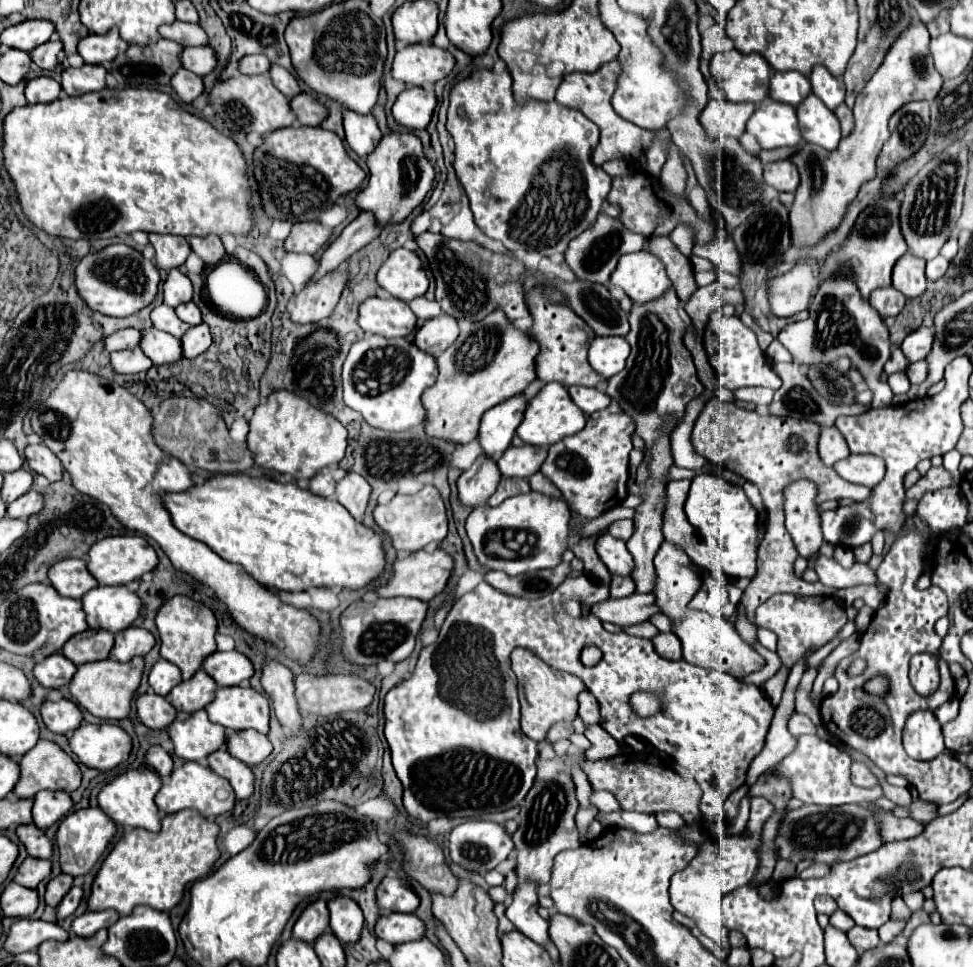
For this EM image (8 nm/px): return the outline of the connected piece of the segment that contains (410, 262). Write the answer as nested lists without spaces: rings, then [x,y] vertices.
[[[405,248],[391,252],[377,272],[377,282],[391,296],[411,302],[417,296],[423,296],[429,288],[429,278],[425,274],[421,258]]]

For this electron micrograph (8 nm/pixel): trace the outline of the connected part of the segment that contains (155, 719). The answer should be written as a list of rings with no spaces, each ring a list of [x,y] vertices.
[[[155,692],[141,694],[135,704],[137,704],[139,720],[147,728],[153,728],[153,730],[167,728],[175,720],[175,714],[177,714],[177,710],[169,704],[169,700]]]

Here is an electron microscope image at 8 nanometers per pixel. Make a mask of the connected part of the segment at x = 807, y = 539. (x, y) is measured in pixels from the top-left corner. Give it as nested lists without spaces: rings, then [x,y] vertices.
[[[795,480],[783,490],[785,496],[785,526],[791,534],[799,556],[809,558],[823,542],[819,528],[817,486],[811,480]]]

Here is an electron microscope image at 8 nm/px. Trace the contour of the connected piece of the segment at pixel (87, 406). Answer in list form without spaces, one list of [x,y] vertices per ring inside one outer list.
[[[85,370],[65,372],[61,382],[43,398],[31,416],[33,432],[43,436],[43,444],[55,452],[79,492],[107,504],[113,516],[121,524],[127,524],[127,528],[153,538],[177,570],[211,586],[243,630],[273,642],[285,650],[289,658],[301,664],[309,662],[317,648],[319,622],[307,610],[283,604],[237,564],[225,562],[209,546],[185,536],[173,526],[171,516],[161,502],[161,492],[183,492],[193,482],[187,466],[155,444],[151,422],[151,412],[127,388],[111,378]]]

